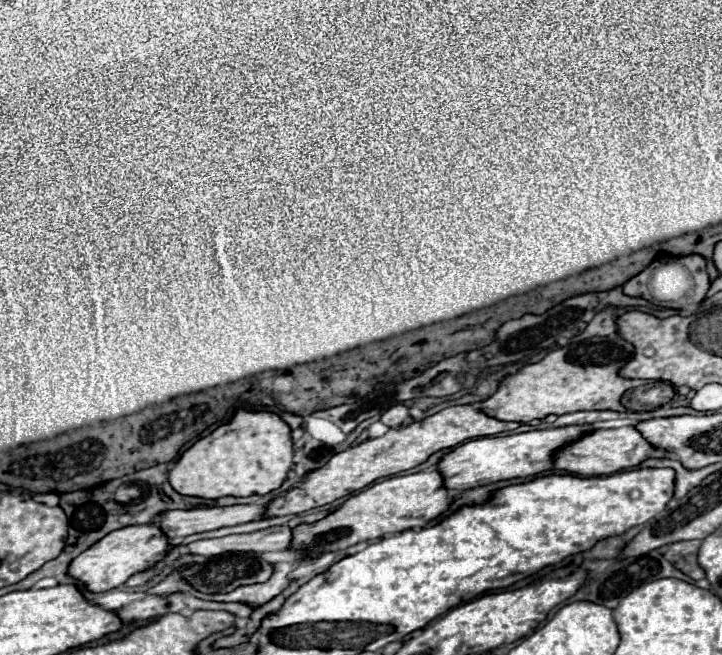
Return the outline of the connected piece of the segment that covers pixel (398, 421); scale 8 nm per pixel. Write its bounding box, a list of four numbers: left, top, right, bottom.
[381,404,409,428]

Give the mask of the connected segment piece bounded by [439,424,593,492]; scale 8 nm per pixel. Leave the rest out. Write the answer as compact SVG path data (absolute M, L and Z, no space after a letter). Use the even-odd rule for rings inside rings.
M563 426L563 428L545 428L545 430L531 430L523 434L509 434L509 436L489 436L479 440L469 440L457 446L451 454L447 454L439 462L439 472L443 474L443 484L449 490L469 490L477 486L485 486L491 482L513 480L513 478L527 478L553 468L553 458L561 446L569 446L569 442L577 442L585 430L593 430L593 426Z

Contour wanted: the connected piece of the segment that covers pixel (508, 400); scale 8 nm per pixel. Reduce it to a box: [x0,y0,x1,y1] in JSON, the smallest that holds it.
[481,338,645,422]

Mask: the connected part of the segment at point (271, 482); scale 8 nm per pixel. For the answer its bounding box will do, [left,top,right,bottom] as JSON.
[169,410,293,500]

